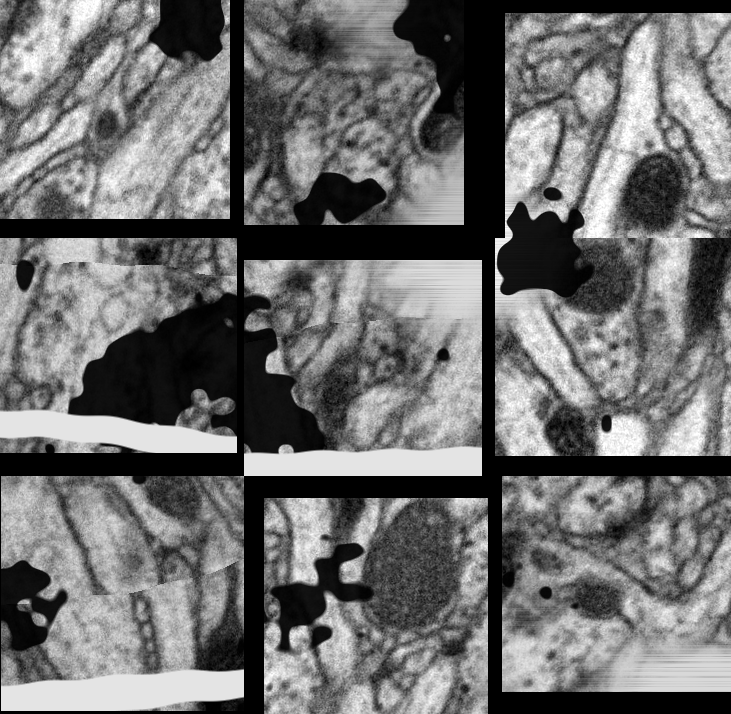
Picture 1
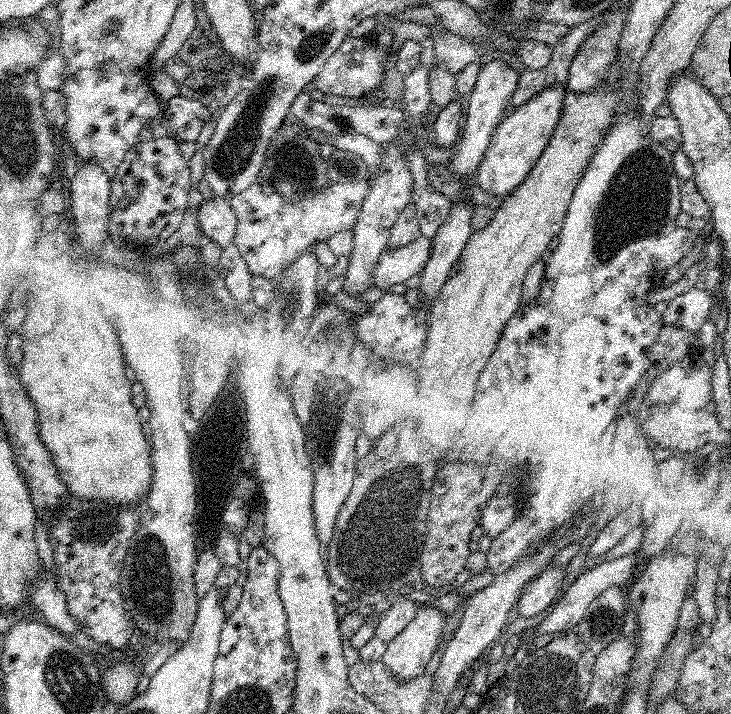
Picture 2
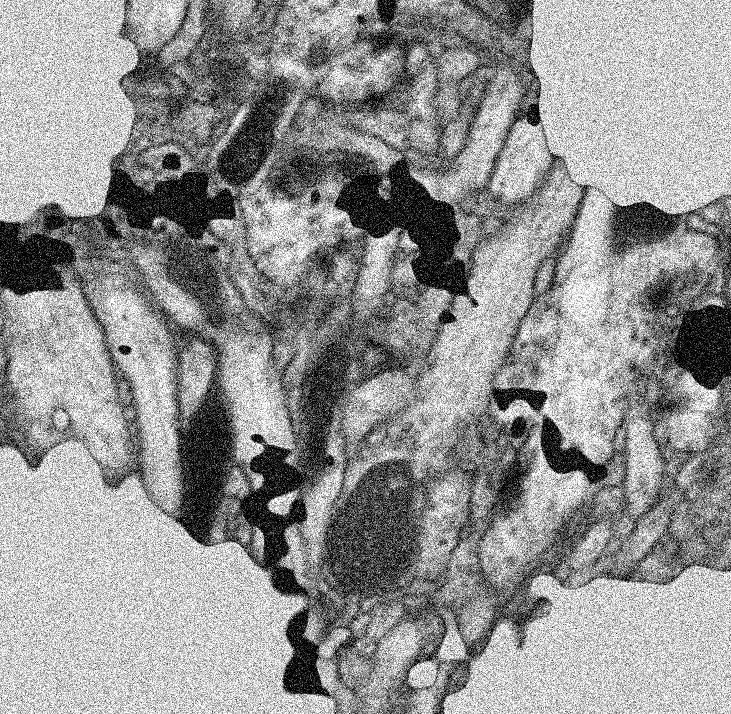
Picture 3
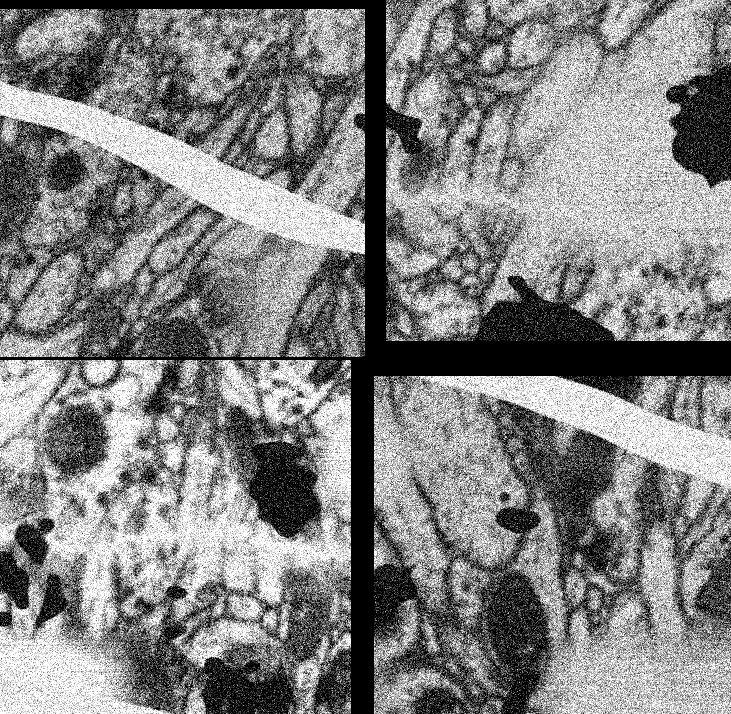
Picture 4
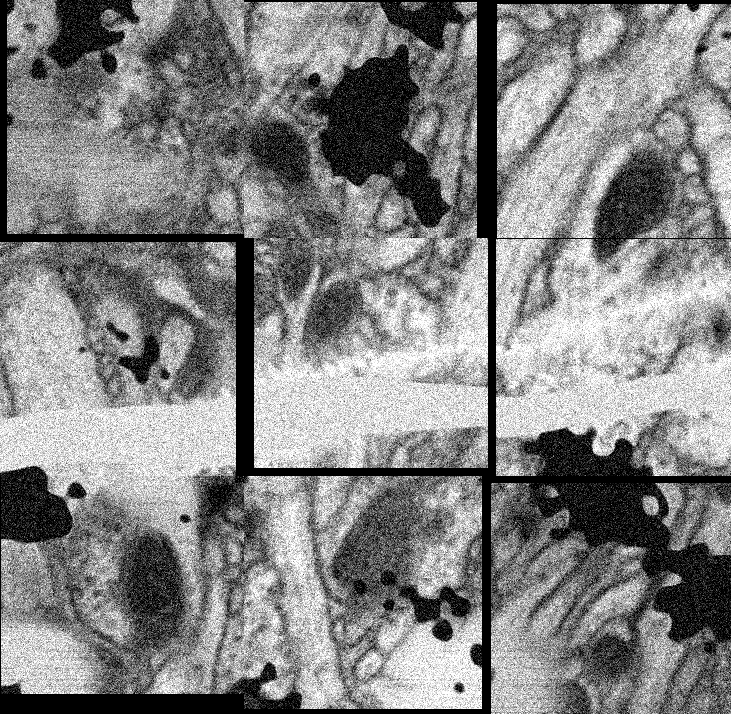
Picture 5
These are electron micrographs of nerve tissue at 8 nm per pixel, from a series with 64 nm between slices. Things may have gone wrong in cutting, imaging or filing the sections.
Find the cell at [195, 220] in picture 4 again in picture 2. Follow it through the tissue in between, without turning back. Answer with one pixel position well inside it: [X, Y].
[545, 591]

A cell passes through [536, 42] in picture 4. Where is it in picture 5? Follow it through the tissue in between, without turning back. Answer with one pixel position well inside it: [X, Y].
[501, 41]

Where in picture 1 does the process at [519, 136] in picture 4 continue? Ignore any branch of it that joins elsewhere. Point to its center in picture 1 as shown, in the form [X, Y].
[523, 164]

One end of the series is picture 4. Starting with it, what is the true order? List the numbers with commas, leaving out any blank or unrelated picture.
4, 5, 2, 3, 1

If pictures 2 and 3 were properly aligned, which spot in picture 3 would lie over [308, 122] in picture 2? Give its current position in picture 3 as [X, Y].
[318, 126]

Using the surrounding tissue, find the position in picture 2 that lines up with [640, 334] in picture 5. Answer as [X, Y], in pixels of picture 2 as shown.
[613, 355]

